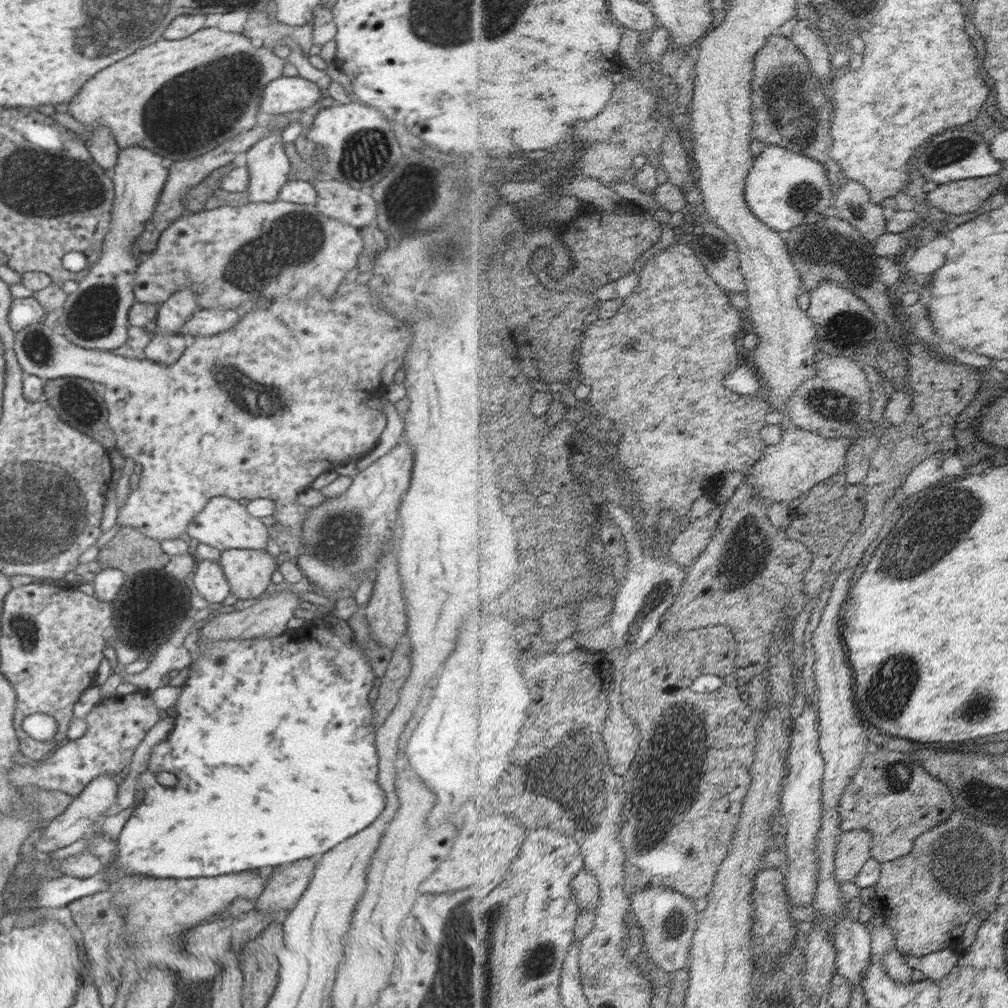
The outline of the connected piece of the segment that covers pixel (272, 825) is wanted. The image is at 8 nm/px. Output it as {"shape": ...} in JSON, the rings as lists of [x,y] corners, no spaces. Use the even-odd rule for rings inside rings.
{"shape":[[[306,622],[306,624],[304,624],[304,626],[302,626],[302,628],[300,628],[300,629],[298,629],[298,630],[296,630],[296,629],[287,629],[287,631],[286,631],[286,632],[284,632],[284,633],[282,633],[282,634],[281,634],[281,635],[280,635],[280,636],[261,636],[261,637],[260,637],[260,638],[254,638],[254,639],[252,639],[252,638],[241,638],[241,639],[229,639],[229,640],[227,640],[227,639],[222,639],[222,640],[220,640],[220,641],[214,641],[214,642],[210,642],[210,643],[209,643],[209,644],[208,644],[208,643],[207,643],[207,644],[206,644],[206,645],[203,645],[203,646],[202,646],[202,653],[203,653],[203,651],[205,651],[205,655],[204,655],[204,653],[203,653],[203,654],[202,654],[202,655],[203,655],[203,656],[202,656],[202,657],[200,657],[200,659],[197,659],[197,660],[196,660],[196,661],[194,661],[194,663],[191,663],[191,666],[192,666],[192,667],[194,667],[194,671],[192,671],[192,674],[191,674],[191,675],[190,675],[190,678],[189,678],[189,679],[188,679],[188,681],[187,681],[187,683],[186,683],[186,684],[185,684],[185,685],[184,685],[184,686],[182,686],[182,687],[183,687],[183,689],[182,689],[182,692],[181,692],[181,693],[180,693],[180,696],[179,696],[179,699],[178,699],[178,700],[177,700],[177,703],[176,703],[176,704],[175,704],[175,706],[174,706],[174,707],[175,707],[175,709],[176,709],[176,712],[177,712],[177,715],[176,715],[176,717],[174,717],[174,718],[175,718],[175,725],[174,725],[174,729],[172,729],[172,732],[171,732],[171,733],[170,733],[170,735],[168,735],[168,736],[167,736],[167,737],[166,737],[166,739],[164,739],[164,741],[161,741],[161,742],[160,742],[160,744],[158,744],[158,745],[156,745],[156,747],[154,747],[154,748],[153,748],[153,750],[152,750],[152,757],[150,757],[150,763],[149,763],[149,765],[148,765],[148,768],[147,768],[147,772],[144,772],[144,773],[142,773],[142,774],[141,774],[141,775],[140,775],[140,780],[139,780],[139,781],[138,781],[138,786],[139,786],[139,789],[138,789],[138,790],[140,790],[140,788],[142,788],[142,790],[144,790],[144,792],[146,792],[146,796],[144,796],[144,802],[142,802],[142,806],[140,806],[140,808],[136,808],[136,810],[134,810],[134,814],[132,814],[132,815],[131,815],[131,816],[130,816],[130,818],[129,818],[129,819],[128,819],[128,822],[126,822],[126,824],[124,824],[124,828],[123,828],[123,829],[122,829],[122,832],[121,832],[121,833],[120,833],[120,835],[119,835],[119,837],[118,837],[118,839],[117,839],[117,841],[116,841],[116,842],[117,842],[117,844],[118,844],[118,854],[117,854],[117,855],[116,855],[116,860],[114,860],[114,862],[111,862],[111,863],[110,863],[110,864],[109,864],[109,865],[108,865],[108,866],[107,866],[107,867],[106,867],[106,868],[105,868],[105,869],[104,869],[104,868],[102,868],[102,869],[101,869],[101,872],[99,872],[99,873],[97,873],[97,874],[96,874],[96,875],[94,875],[94,876],[92,876],[92,877],[90,877],[90,878],[86,878],[86,879],[80,879],[80,878],[76,878],[76,877],[74,877],[74,876],[67,876],[67,875],[64,875],[64,876],[62,876],[62,877],[59,877],[59,878],[55,878],[55,879],[50,879],[50,880],[48,880],[48,881],[46,881],[46,882],[44,882],[44,883],[43,883],[43,884],[42,884],[42,885],[38,885],[38,886],[36,886],[36,889],[34,889],[34,891],[32,891],[32,893],[30,893],[30,895],[28,895],[28,897],[18,897],[18,895],[14,895],[14,896],[16,896],[16,898],[18,898],[18,900],[8,900],[8,904],[6,904],[6,908],[4,908],[4,914],[9,914],[9,912],[10,912],[10,911],[15,911],[15,910],[16,910],[16,909],[17,909],[17,908],[18,908],[18,907],[23,907],[23,906],[24,906],[24,905],[30,905],[30,906],[31,906],[31,907],[38,907],[38,908],[40,908],[40,909],[43,909],[43,910],[44,910],[44,909],[46,909],[46,910],[47,910],[47,909],[48,909],[48,908],[60,908],[60,907],[63,907],[63,906],[65,906],[65,905],[68,905],[68,904],[69,904],[69,903],[70,903],[70,902],[72,902],[72,901],[74,901],[74,900],[77,900],[77,899],[79,899],[79,898],[84,898],[84,897],[86,897],[86,896],[89,896],[89,895],[94,895],[94,894],[97,894],[97,893],[100,893],[100,892],[104,892],[104,891],[107,891],[107,890],[108,890],[108,889],[109,889],[109,884],[110,884],[110,882],[112,882],[112,881],[113,881],[113,882],[115,882],[115,879],[124,879],[124,877],[128,877],[128,876],[132,876],[132,877],[151,877],[151,878],[154,878],[154,879],[198,879],[198,878],[199,878],[199,877],[216,877],[216,876],[219,876],[219,875],[228,875],[228,874],[233,874],[233,873],[238,873],[238,872],[243,872],[243,871],[250,871],[250,870],[254,870],[254,869],[263,869],[263,870],[264,870],[264,869],[265,869],[265,868],[272,868],[272,867],[280,867],[280,866],[283,866],[283,865],[285,865],[285,864],[288,864],[288,863],[295,863],[295,862],[296,862],[296,861],[300,861],[300,860],[303,860],[303,859],[308,859],[308,858],[309,858],[309,857],[310,857],[310,858],[317,858],[317,857],[319,857],[319,856],[322,856],[322,855],[324,855],[324,854],[325,854],[325,853],[326,853],[326,852],[328,852],[328,850],[331,850],[331,849],[332,849],[332,848],[334,848],[334,846],[337,846],[337,845],[338,845],[338,844],[341,844],[341,843],[342,843],[342,842],[344,842],[344,841],[346,841],[346,840],[347,840],[347,839],[348,839],[348,838],[350,838],[350,836],[354,836],[354,834],[358,834],[358,832],[361,832],[361,831],[364,831],[364,829],[366,829],[366,828],[367,828],[367,827],[368,827],[368,826],[370,826],[370,824],[373,824],[373,823],[375,823],[375,821],[376,821],[376,820],[377,820],[377,819],[379,819],[379,817],[380,817],[380,814],[382,814],[382,812],[384,812],[384,800],[386,800],[386,794],[384,794],[384,790],[382,790],[382,788],[380,788],[380,786],[378,786],[378,782],[376,782],[376,780],[378,780],[378,754],[376,754],[376,748],[374,748],[374,734],[372,734],[372,732],[374,732],[374,726],[372,726],[372,706],[370,706],[370,702],[368,702],[368,694],[370,694],[370,690],[372,690],[372,688],[374,688],[374,687],[375,687],[375,686],[374,686],[374,678],[375,678],[375,677],[376,677],[376,676],[375,676],[375,671],[376,671],[376,670],[374,670],[374,668],[373,668],[373,667],[372,667],[372,665],[370,665],[370,657],[368,657],[368,660],[366,660],[366,656],[369,656],[369,655],[368,655],[368,654],[364,654],[364,652],[362,652],[362,648],[360,648],[360,646],[358,646],[358,644],[356,644],[356,643],[355,643],[355,642],[356,642],[356,641],[357,641],[357,639],[356,639],[356,636],[353,636],[353,635],[352,635],[352,634],[350,634],[350,635],[349,635],[349,636],[334,636],[334,634],[332,634],[332,632],[330,632],[330,628],[328,628],[328,626],[324,626],[324,628],[316,628],[316,626],[312,626],[312,624],[310,624],[310,622]],[[300,650],[304,650],[304,652],[306,652],[306,654],[304,654],[304,656],[306,656],[306,658],[310,658],[310,660],[312,660],[312,662],[300,662]],[[150,772],[152,772],[152,774],[154,774],[154,772],[172,772],[172,774],[176,774],[176,778],[178,778],[178,784],[176,784],[176,786],[174,786],[174,788],[172,788],[172,790],[156,790],[156,780],[150,780],[150,778],[152,778],[152,774],[150,774]]]}

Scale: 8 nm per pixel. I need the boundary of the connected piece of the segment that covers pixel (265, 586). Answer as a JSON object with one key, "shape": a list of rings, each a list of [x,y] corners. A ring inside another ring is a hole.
{"shape":[[[228,549],[221,551],[219,563],[231,586],[231,592],[240,599],[257,599],[271,587],[272,574],[279,566],[272,555],[266,550]]]}

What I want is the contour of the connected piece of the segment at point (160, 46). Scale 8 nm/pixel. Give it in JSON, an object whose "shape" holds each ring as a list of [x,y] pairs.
{"shape":[[[207,27],[186,36],[181,39],[160,39],[152,44],[145,44],[136,49],[130,56],[123,58],[112,65],[112,68],[106,68],[100,72],[100,76],[94,76],[82,85],[80,94],[77,94],[68,104],[70,114],[76,122],[82,124],[84,128],[95,130],[96,127],[108,127],[112,136],[120,149],[133,147],[138,145],[147,149],[155,149],[155,144],[148,140],[144,130],[144,109],[150,99],[170,80],[174,80],[176,76],[182,76],[198,66],[210,64],[225,56],[232,54],[240,54],[252,52],[254,50],[253,41],[249,40],[246,35],[226,32],[218,29],[218,27]]]}

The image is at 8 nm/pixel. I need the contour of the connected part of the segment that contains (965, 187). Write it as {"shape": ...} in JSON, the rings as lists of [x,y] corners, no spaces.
{"shape":[[[1000,174],[982,176],[980,180],[962,179],[939,184],[936,189],[927,193],[928,203],[950,214],[974,212],[988,196],[996,192],[998,186]]]}

